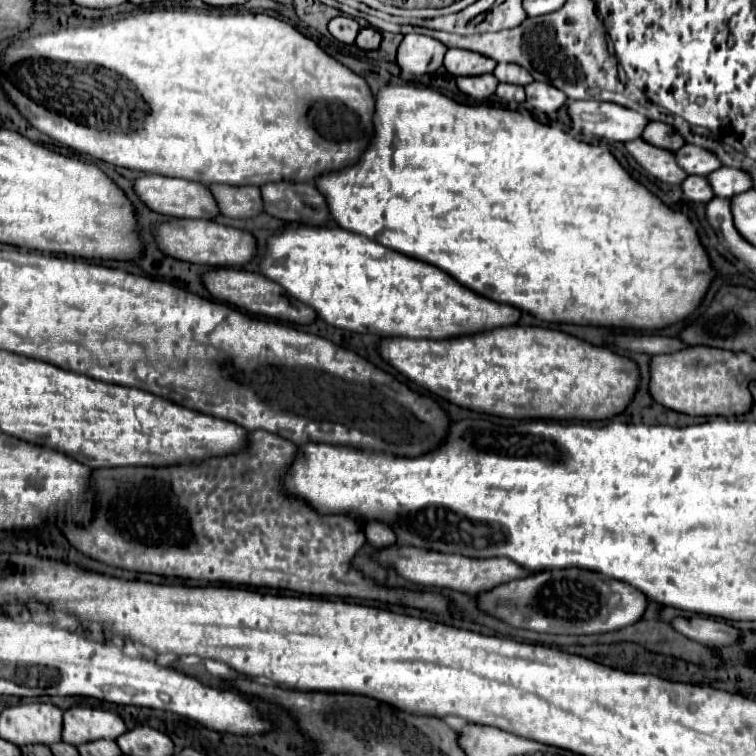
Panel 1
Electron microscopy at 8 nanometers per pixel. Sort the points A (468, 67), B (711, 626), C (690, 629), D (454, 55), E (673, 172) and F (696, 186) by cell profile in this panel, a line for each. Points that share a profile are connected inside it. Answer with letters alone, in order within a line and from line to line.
A D
B C
E
F

